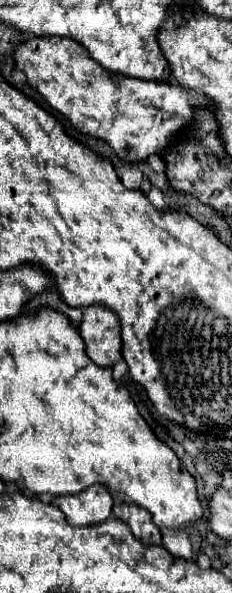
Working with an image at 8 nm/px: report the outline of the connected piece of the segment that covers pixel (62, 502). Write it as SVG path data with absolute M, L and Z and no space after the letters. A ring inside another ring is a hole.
M92 485L76 495L54 497L52 503L62 509L70 525L86 527L104 523L112 515L114 499L108 489L104 489L104 485Z

